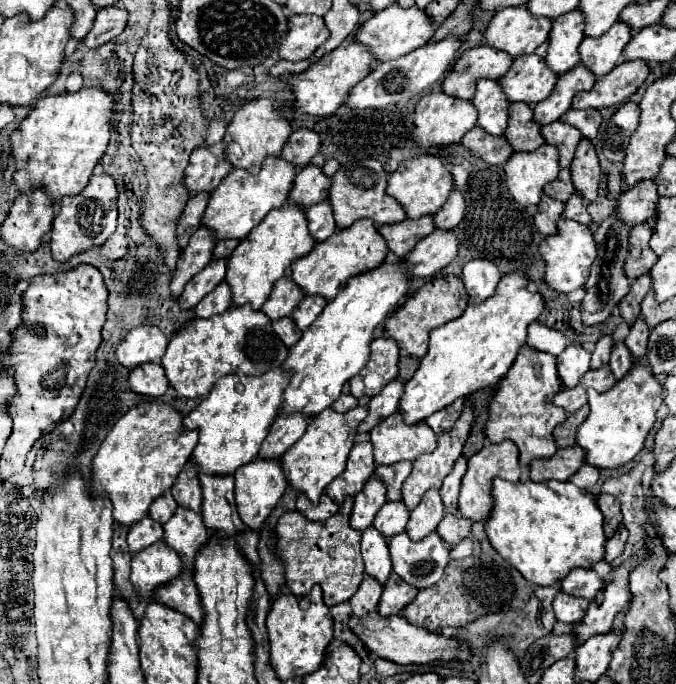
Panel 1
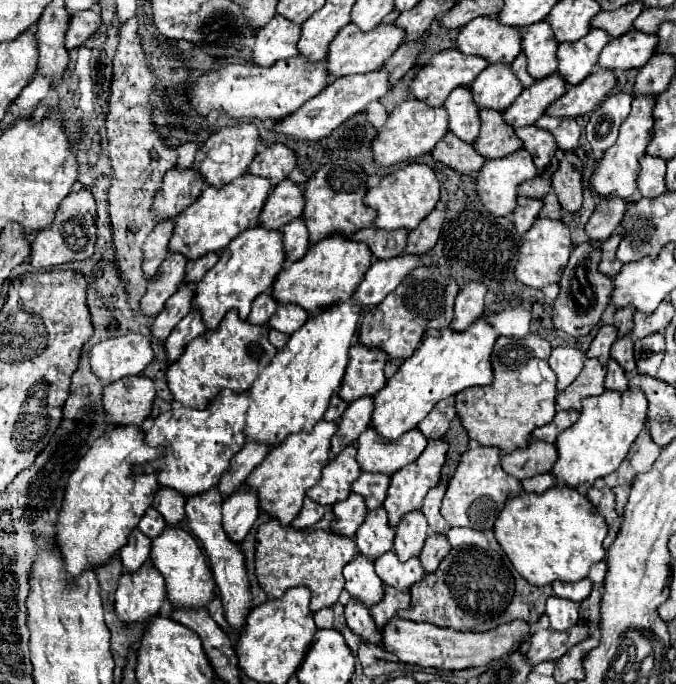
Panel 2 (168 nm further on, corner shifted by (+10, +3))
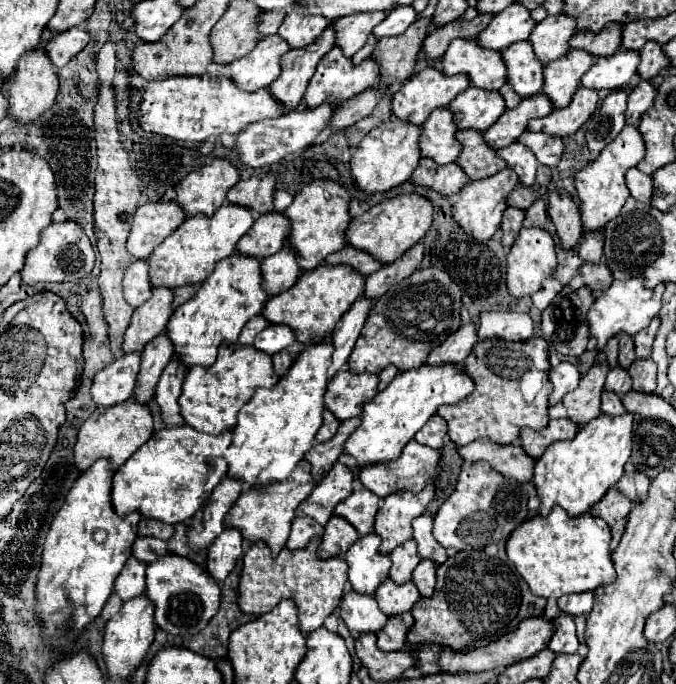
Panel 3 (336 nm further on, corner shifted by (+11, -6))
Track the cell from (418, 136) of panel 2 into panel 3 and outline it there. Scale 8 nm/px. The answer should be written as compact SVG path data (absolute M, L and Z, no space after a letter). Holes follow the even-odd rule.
M391 117L389 121L371 129L351 157L351 175L355 183L367 193L377 193L377 191L389 191L407 181L421 159L419 139L421 139L421 125L413 125L397 117Z

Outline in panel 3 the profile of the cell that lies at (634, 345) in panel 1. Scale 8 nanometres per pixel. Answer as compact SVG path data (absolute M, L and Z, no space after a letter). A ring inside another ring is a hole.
M621 367L611 369L607 375L607 381L605 381L605 389L615 391L617 395L631 391L631 377L629 377L627 369L621 369Z

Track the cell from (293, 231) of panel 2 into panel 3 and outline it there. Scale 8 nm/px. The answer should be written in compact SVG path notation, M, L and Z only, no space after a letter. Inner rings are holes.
M287 245L285 249L281 249L281 253L265 257L265 261L261 261L261 271L263 271L263 285L269 295L287 291L301 273L297 265L297 253Z

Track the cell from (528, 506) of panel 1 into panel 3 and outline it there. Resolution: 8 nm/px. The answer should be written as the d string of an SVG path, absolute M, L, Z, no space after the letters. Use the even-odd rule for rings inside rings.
M553 507L547 517L535 515L523 521L509 535L505 551L507 557L513 561L517 573L529 585L533 595L545 599L559 597L559 609L563 613L577 617L591 611L593 607L591 591L615 579L609 541L611 541L611 531L603 519L597 519L589 513L567 517L567 513L561 507ZM567 593L575 593L575 595L567 595Z

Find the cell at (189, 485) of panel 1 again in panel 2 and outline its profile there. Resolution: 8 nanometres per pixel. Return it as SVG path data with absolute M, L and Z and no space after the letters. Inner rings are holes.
M156 492L154 494L154 502L152 508L156 508L162 518L166 520L168 526L176 526L184 520L184 504L186 500L182 500L182 496L174 496L174 492Z

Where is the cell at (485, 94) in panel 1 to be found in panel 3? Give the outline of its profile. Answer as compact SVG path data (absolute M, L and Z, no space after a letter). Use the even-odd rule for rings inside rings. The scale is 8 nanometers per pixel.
M449 107L435 109L423 123L421 155L431 157L439 165L457 161L461 145L457 145L457 125L453 125L453 111Z

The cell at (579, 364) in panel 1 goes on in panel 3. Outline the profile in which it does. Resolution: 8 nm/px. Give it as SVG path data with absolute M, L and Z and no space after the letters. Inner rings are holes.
M561 361L559 365L551 367L549 371L549 379L553 383L553 393L549 397L549 403L555 405L563 399L565 393L569 391L575 391L577 385L579 385L579 379L581 379L581 373L577 369L577 365L569 363L569 361Z

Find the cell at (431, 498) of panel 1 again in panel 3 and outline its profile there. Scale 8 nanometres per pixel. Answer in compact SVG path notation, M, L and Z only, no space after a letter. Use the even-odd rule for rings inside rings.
M411 539L403 545L399 545L397 549L393 549L389 553L393 565L391 565L391 571L389 571L389 577L395 581L395 583L405 583L411 579L411 573L413 569L417 567L417 563L421 561L421 557L417 557L417 543Z

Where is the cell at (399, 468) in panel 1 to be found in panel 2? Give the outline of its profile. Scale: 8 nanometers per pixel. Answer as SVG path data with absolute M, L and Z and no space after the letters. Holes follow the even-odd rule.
M362 472L358 476L358 480L352 484L352 492L360 494L364 498L368 510L376 510L382 506L384 498L386 498L388 484L390 484L390 476Z

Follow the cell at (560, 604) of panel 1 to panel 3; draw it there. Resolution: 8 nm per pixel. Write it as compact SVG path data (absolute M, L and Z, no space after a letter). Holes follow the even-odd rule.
M559 615L553 619L555 633L549 641L549 649L557 653L575 653L579 647L577 633L575 633L575 623L571 615Z

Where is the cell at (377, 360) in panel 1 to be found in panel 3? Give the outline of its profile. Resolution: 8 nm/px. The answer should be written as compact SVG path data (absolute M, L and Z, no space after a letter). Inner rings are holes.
M337 371L327 385L325 393L327 409L323 411L323 425L315 439L319 443L329 441L339 427L339 419L345 421L351 417L359 417L363 405L377 395L377 383L379 377L373 373L355 375L351 371Z

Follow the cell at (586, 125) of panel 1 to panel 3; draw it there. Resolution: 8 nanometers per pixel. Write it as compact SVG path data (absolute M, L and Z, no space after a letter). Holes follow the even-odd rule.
M525 131L519 137L519 143L527 145L535 153L539 163L543 163L547 167L555 167L565 151L565 143L561 137L553 137L553 135L545 135L545 133Z

